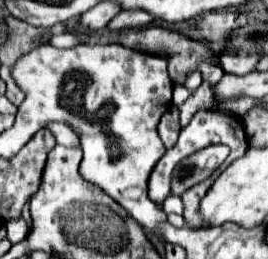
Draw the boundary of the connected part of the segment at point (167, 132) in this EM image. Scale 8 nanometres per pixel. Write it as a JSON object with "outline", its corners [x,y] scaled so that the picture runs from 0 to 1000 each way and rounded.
{"outline":[[[642,409],[601,452],[590,483],[590,517],[616,568],[642,568],[642,552],[657,552],[672,502],[668,429],[657,409]]]}

